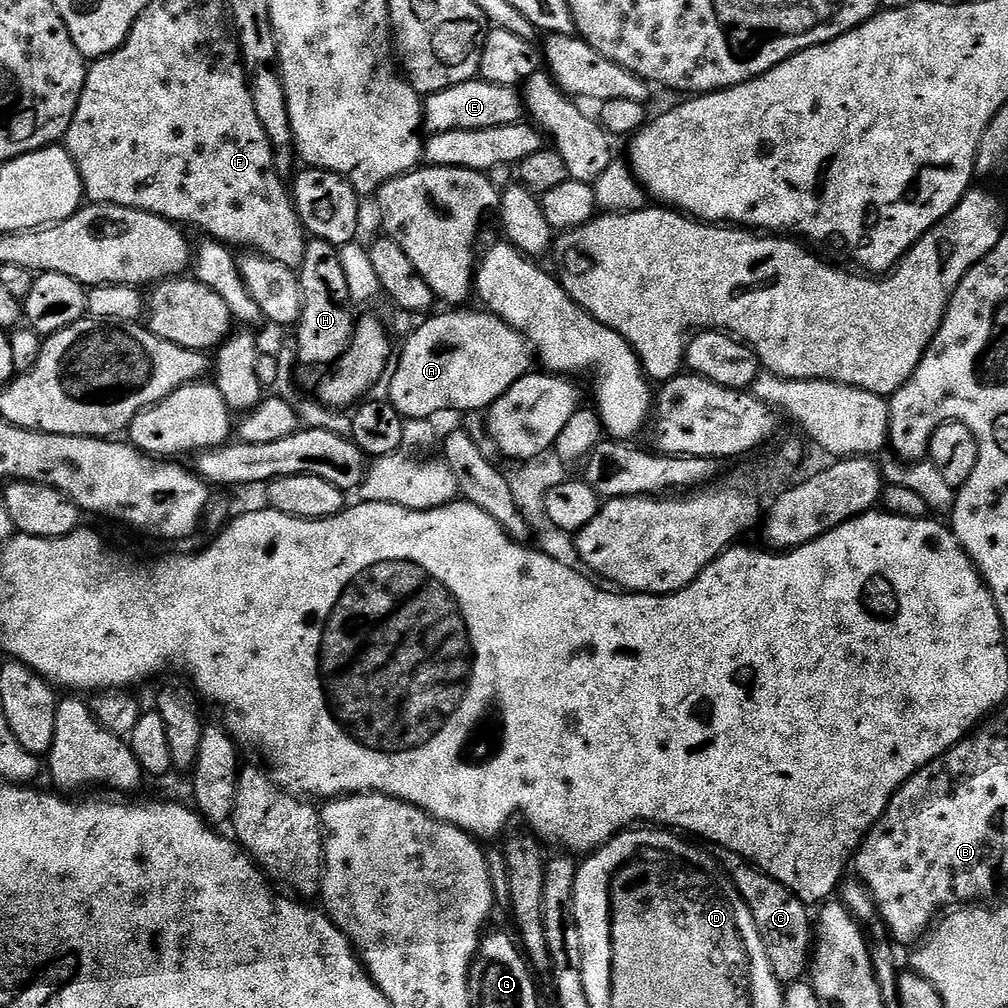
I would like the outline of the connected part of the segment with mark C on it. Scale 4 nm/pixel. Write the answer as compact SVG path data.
M719 849L718 863L752 912L754 926L758 926L758 934L781 985L787 986L805 979L814 949L814 920L812 916L808 917L809 905L800 901L786 886L770 878L761 868L730 850Z

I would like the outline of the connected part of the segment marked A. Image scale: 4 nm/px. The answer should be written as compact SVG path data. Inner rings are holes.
M444 310L441 316L432 314L425 324L420 324L408 336L404 349L399 349L394 371L387 381L388 393L386 399L398 410L398 414L412 422L424 422L428 416L436 416L439 412L476 412L487 410L490 405L514 382L529 375L534 364L534 352L527 340L513 330L509 324L502 322L497 316L487 310L480 312L464 312L468 310Z

